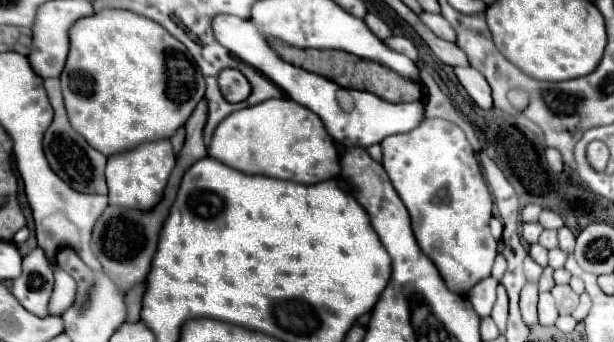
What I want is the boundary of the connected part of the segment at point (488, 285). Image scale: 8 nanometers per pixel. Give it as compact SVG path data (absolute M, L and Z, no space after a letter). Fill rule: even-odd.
M487 277L483 281L479 281L469 293L467 293L467 299L471 301L473 309L477 311L477 315L481 317L487 317L493 309L493 303L495 303L495 287L498 287L499 283L493 277Z

